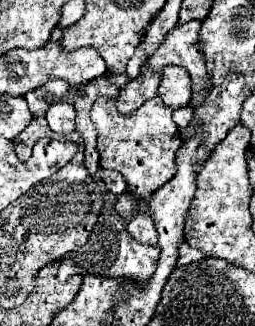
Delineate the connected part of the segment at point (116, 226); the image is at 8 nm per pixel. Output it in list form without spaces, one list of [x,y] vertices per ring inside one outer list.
[[[110,214],[110,216],[102,216],[102,218],[104,220],[98,220],[96,230],[92,230],[88,242],[80,250],[72,252],[64,260],[60,260],[60,270],[58,270],[60,282],[62,280],[66,282],[74,274],[82,274],[82,276],[94,274],[94,276],[106,276],[106,278],[130,278],[140,286],[148,284],[156,270],[156,264],[160,258],[160,248],[138,244],[126,232],[126,226],[118,214]]]

